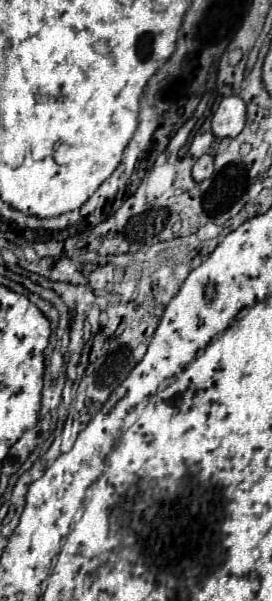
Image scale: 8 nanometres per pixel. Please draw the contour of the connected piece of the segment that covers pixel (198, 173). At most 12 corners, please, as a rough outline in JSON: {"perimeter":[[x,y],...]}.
{"perimeter":[[201,155],[193,165],[193,179],[211,177],[213,155]]}

